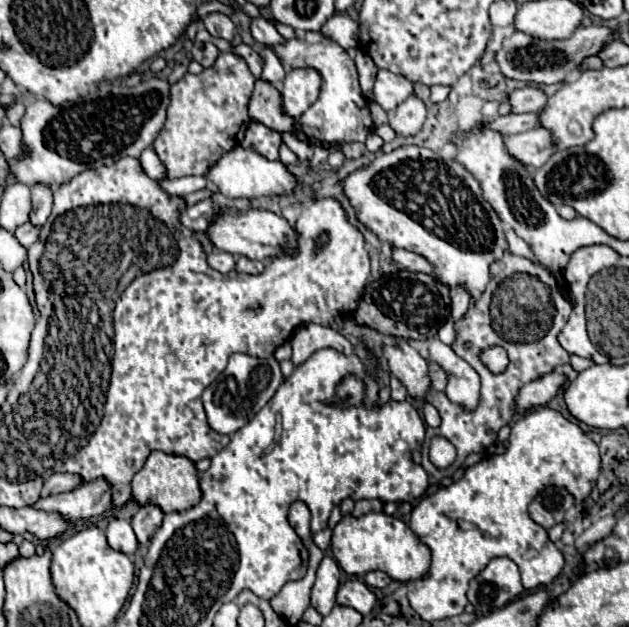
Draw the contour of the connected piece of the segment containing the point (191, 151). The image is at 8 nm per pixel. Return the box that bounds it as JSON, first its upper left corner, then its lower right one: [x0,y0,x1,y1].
[152,53,254,179]

